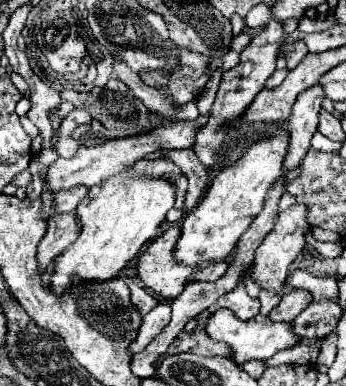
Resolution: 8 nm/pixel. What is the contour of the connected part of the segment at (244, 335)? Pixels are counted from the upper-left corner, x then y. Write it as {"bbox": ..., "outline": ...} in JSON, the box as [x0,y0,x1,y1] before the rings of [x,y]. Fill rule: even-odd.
{"bbox":[205,309,299,365],"outline":[[[217,309],[207,319],[205,333],[215,341],[227,343],[229,349],[231,349],[231,359],[237,365],[245,365],[247,361],[265,361],[271,355],[275,355],[277,351],[289,349],[299,339],[295,333],[291,333],[291,325],[289,323],[271,323],[263,315],[257,315],[257,317],[249,319],[249,321],[241,321],[241,319],[235,319],[235,315],[229,309]]]}

